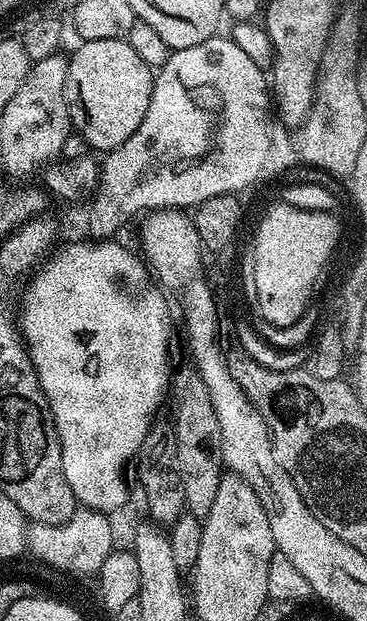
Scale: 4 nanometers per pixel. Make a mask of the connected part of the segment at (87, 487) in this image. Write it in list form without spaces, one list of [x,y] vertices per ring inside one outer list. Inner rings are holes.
[[[86,242],[87,244],[71,244],[68,248],[60,247],[54,253],[55,258],[40,271],[35,277],[35,282],[30,283],[26,291],[27,304],[21,310],[21,327],[23,337],[27,341],[27,351],[31,353],[31,361],[39,375],[43,396],[49,402],[49,410],[53,414],[53,422],[59,431],[59,441],[63,451],[63,469],[65,482],[73,490],[76,501],[82,507],[96,512],[115,514],[123,504],[123,467],[136,459],[142,446],[143,436],[153,423],[153,417],[159,411],[159,403],[164,403],[169,392],[169,367],[167,368],[167,331],[171,328],[171,320],[167,317],[167,304],[162,296],[147,285],[148,271],[141,263],[140,257],[133,256],[127,249],[116,242]]]

